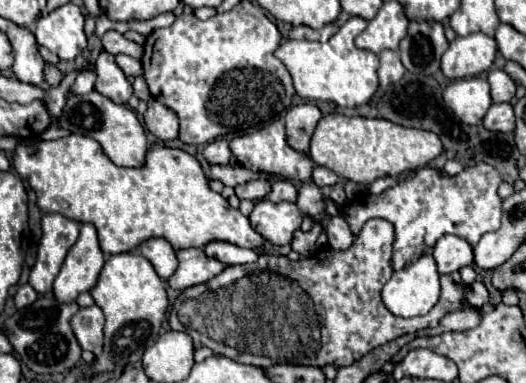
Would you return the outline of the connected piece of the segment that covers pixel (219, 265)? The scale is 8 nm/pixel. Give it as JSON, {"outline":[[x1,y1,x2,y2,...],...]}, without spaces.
{"outline":[[201,248,179,250,177,256,179,256,179,268,175,276,171,276,169,280,169,286,177,290,183,290,195,284,205,284,225,268,223,262,219,262,217,258,209,258]]}

